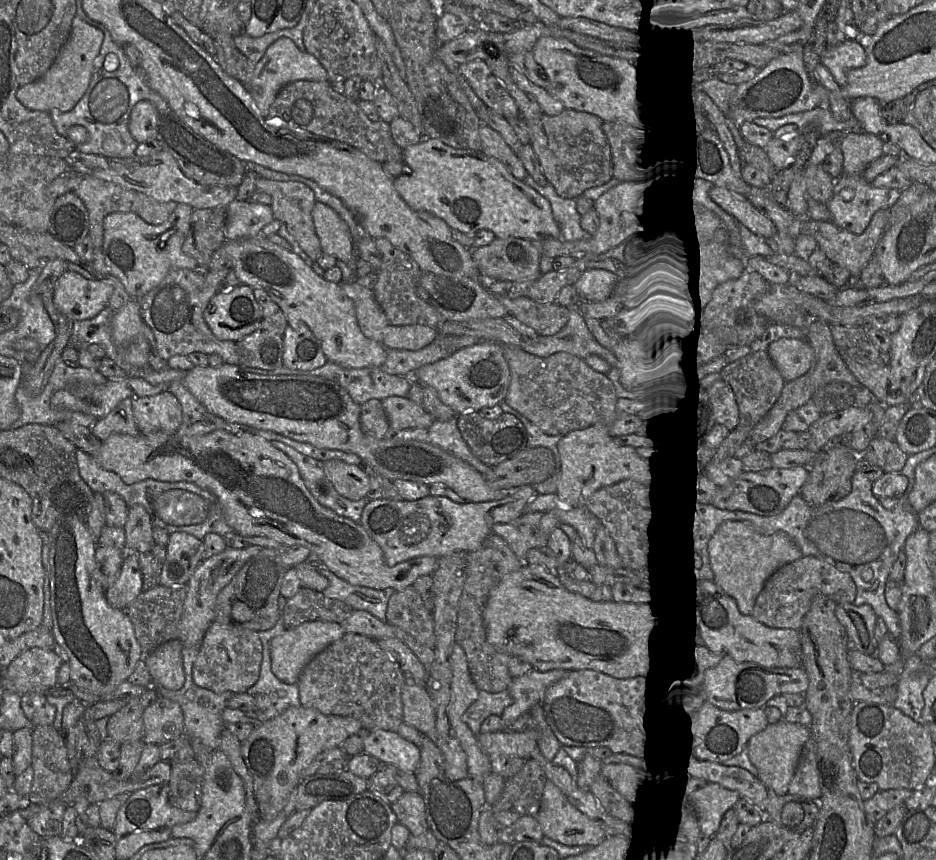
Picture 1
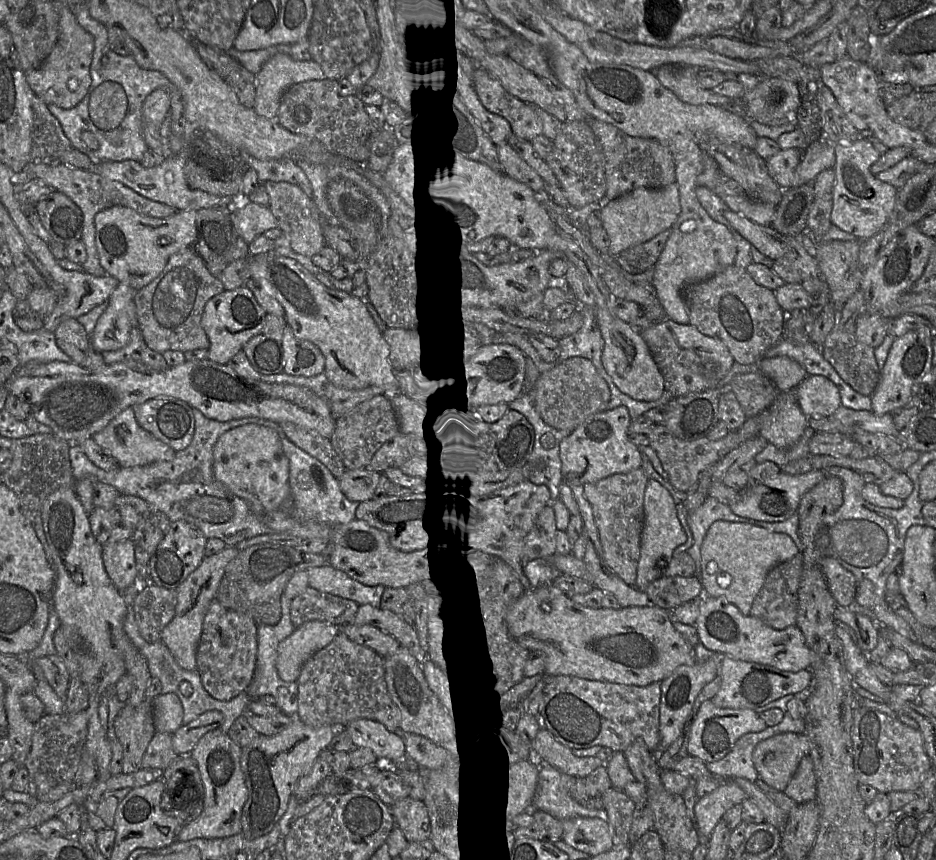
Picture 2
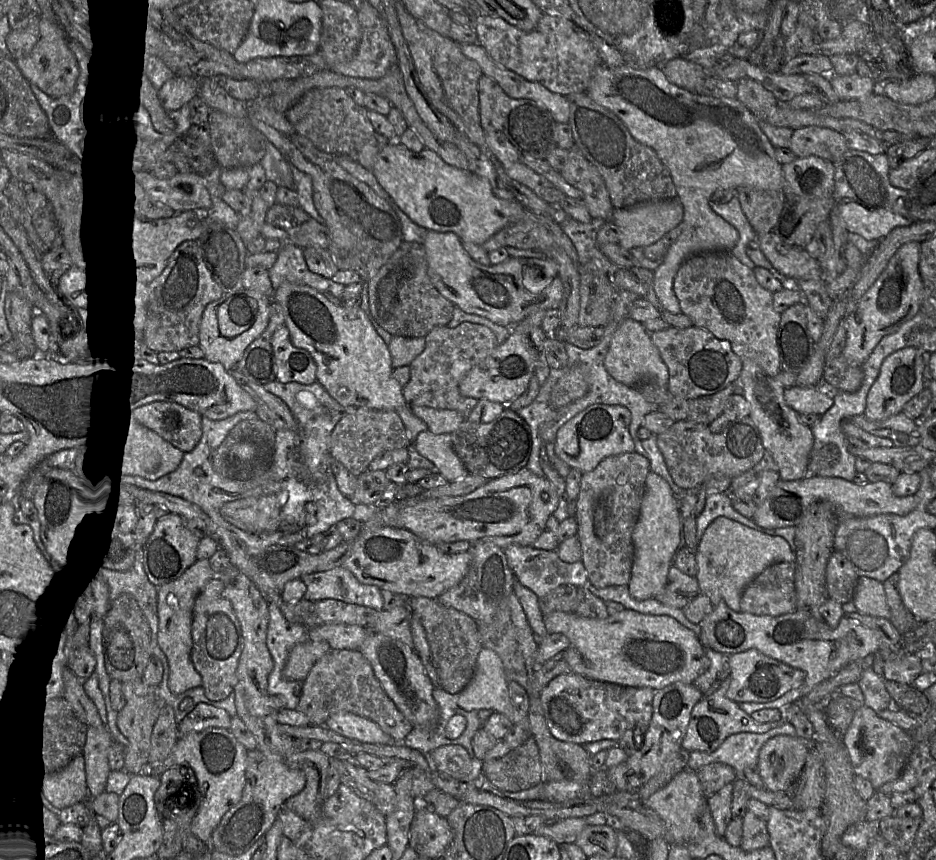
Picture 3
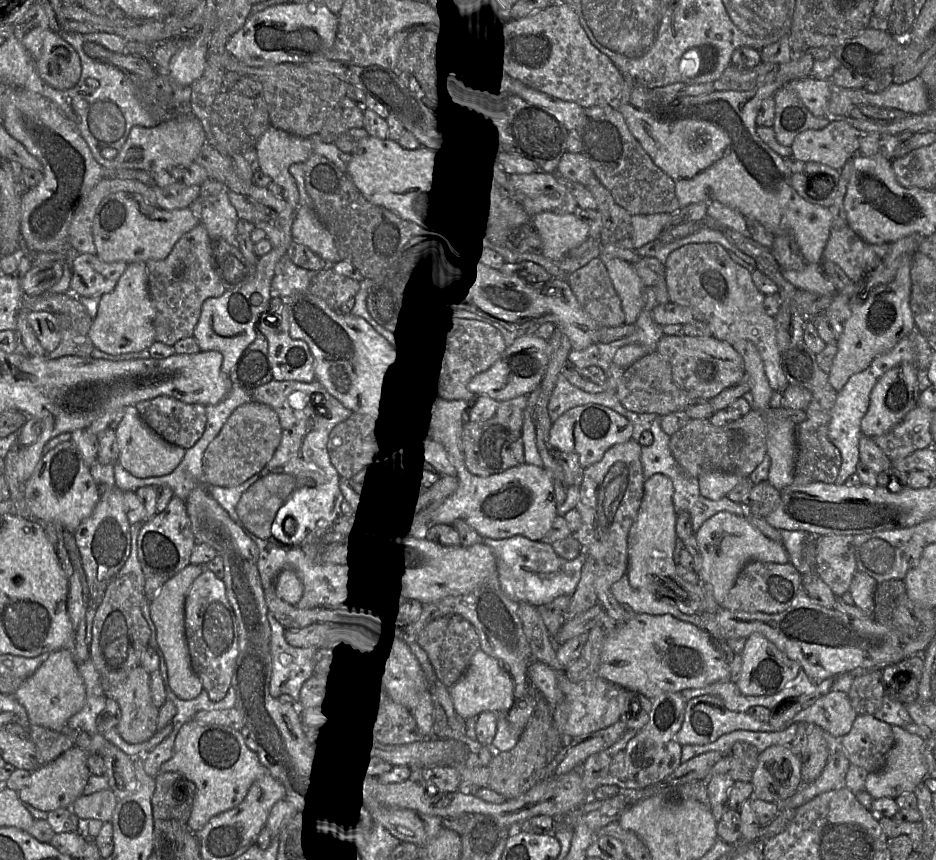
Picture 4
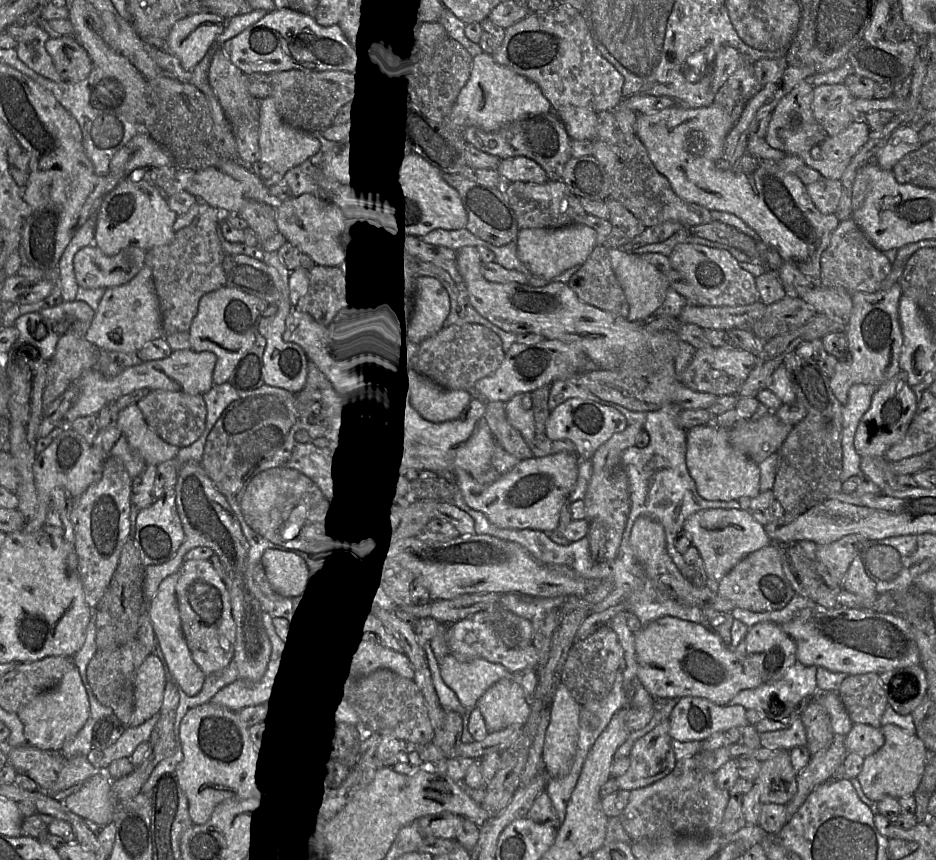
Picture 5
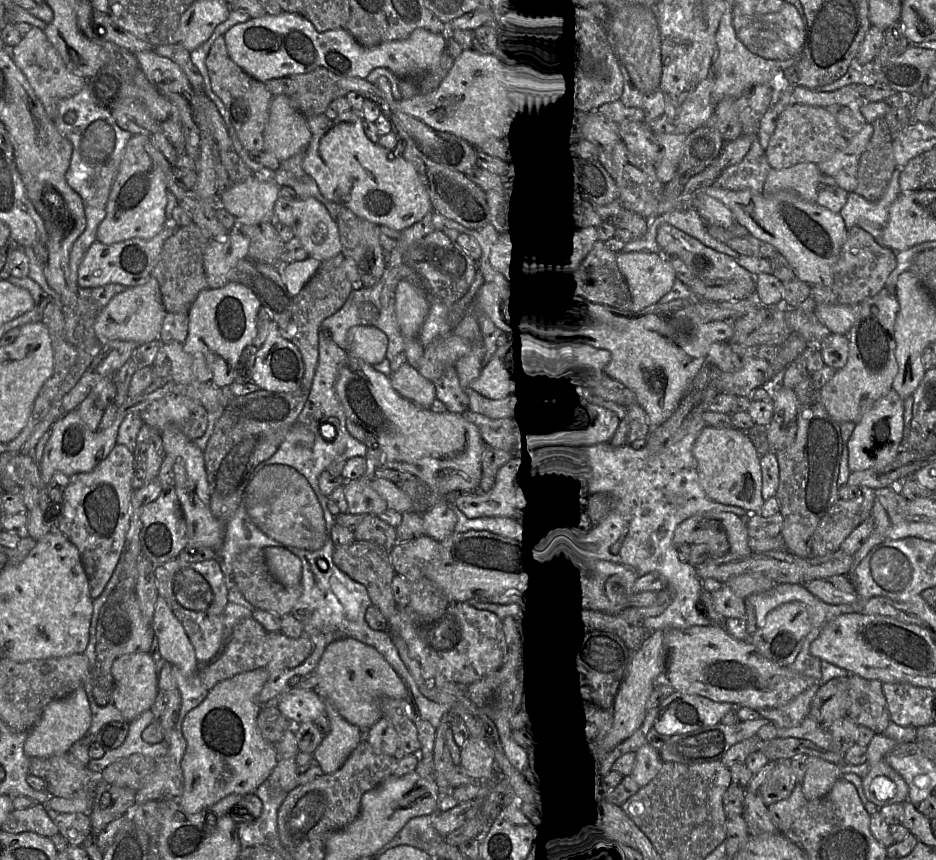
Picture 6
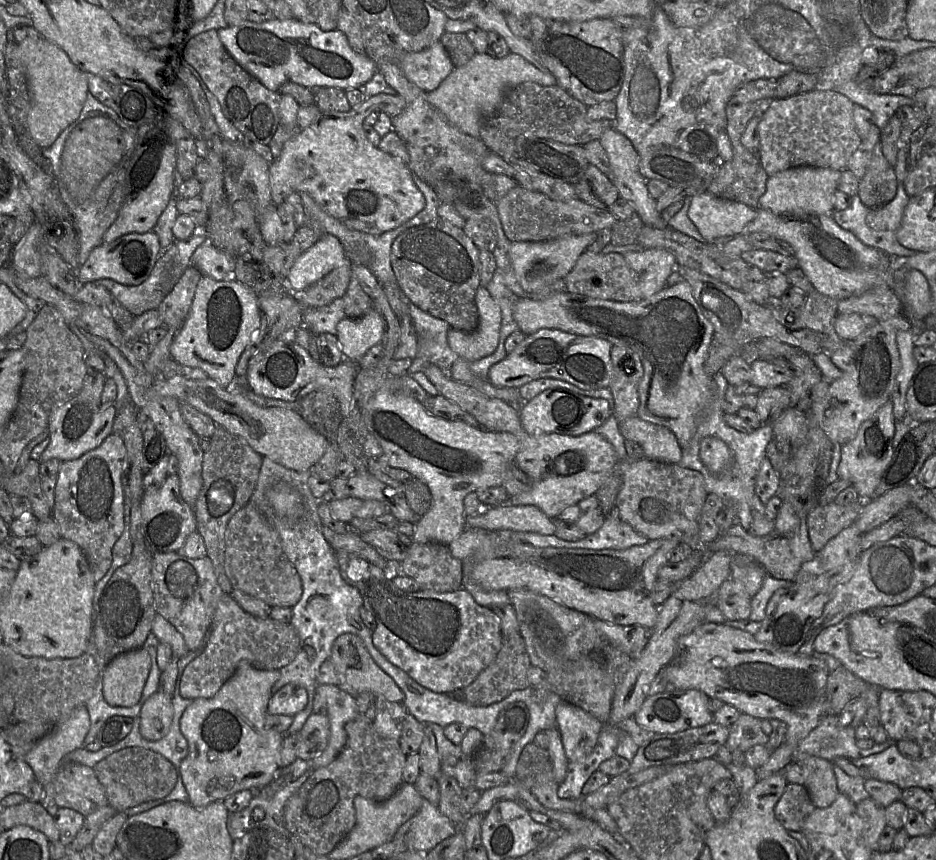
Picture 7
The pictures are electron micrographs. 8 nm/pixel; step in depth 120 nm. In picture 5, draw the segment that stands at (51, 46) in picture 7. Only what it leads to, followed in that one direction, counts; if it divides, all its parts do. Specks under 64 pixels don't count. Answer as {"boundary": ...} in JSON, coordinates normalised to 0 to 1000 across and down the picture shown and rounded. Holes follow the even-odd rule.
{"boundary":[[[40,26],[27,29],[18,50],[18,65],[41,86],[59,95],[68,95],[48,56],[51,45],[52,40]]]}

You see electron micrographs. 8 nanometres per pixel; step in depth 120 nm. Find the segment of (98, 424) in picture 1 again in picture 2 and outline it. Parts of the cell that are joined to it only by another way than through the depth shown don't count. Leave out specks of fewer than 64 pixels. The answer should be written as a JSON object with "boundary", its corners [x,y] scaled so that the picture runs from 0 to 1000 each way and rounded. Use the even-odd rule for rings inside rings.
{"boundary":[[[141,474],[131,477],[119,488],[110,500],[100,505],[98,510],[131,544],[156,542],[167,537],[182,536],[188,529],[186,522],[166,509],[147,493]]]}

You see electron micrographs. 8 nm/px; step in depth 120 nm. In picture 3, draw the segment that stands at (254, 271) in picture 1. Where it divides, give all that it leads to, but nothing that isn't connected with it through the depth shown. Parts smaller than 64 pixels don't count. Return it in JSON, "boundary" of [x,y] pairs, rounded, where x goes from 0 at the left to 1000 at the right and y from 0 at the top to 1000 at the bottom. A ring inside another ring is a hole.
{"boundary":[[[313,328],[300,330],[292,349],[302,359],[312,400],[332,412],[339,424],[338,443],[362,470],[418,478],[435,471],[432,450],[420,437],[415,402],[386,358],[360,355],[340,337]]]}

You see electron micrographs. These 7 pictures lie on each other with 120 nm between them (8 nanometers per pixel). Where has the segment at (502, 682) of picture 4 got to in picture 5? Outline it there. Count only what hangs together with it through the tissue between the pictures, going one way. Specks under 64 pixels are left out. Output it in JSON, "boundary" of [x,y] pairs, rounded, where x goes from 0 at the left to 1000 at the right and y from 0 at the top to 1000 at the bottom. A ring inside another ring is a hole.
{"boundary":[[[478,762],[468,774],[473,792],[500,828],[509,823],[513,810],[528,794],[540,788],[548,790],[537,773],[516,765],[491,770],[484,762]]]}

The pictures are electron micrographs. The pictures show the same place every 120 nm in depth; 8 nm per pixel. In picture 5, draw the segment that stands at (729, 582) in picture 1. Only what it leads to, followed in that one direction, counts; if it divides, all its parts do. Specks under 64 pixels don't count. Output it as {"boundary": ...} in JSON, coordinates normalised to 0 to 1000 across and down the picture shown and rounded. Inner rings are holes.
{"boundary":[[[753,592],[739,598],[730,610],[751,650],[756,673],[768,677],[796,647],[824,633],[817,612],[806,605],[802,593]]]}

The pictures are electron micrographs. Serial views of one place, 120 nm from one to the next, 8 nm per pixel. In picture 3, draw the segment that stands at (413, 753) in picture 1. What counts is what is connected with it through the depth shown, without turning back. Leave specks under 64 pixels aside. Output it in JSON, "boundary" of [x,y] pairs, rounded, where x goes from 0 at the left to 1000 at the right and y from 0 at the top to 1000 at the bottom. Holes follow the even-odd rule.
{"boundary":[[[363,828],[353,833],[345,844],[368,857],[388,864],[422,865],[421,859],[409,851],[401,840],[373,828]]]}

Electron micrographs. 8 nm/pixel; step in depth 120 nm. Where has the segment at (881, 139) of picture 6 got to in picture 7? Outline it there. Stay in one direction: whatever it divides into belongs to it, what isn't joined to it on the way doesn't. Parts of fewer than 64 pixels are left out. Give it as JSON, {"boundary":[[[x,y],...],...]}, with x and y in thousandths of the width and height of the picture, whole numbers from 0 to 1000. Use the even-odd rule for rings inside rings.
{"boundary":[[[941,166],[934,171],[924,203],[918,212],[917,228],[927,242],[939,242],[951,236],[958,223],[956,197],[942,178]]]}

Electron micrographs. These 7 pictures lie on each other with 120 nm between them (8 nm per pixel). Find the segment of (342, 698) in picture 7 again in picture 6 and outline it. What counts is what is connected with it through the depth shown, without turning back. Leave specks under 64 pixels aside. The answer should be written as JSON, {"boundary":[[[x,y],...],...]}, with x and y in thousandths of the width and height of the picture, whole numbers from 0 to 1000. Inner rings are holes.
{"boundary":[[[348,814],[348,833],[353,842],[351,851],[346,855],[342,867],[333,876],[346,900],[361,897],[391,852],[382,844],[370,838],[359,822]]]}

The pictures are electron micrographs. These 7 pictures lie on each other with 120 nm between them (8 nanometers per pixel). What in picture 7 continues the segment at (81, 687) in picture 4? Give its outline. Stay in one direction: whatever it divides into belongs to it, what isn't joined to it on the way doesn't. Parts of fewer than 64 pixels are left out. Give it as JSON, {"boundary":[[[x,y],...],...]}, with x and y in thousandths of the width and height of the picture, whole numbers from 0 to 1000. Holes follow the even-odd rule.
{"boundary":[[[92,820],[85,821],[28,876],[26,883],[45,913],[54,910],[71,879],[89,867],[95,848],[94,824]]]}

